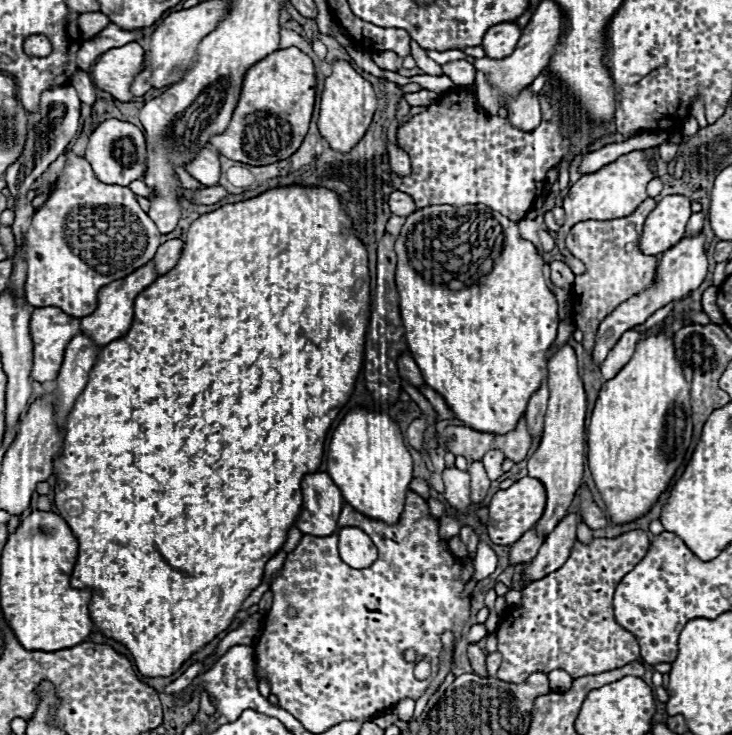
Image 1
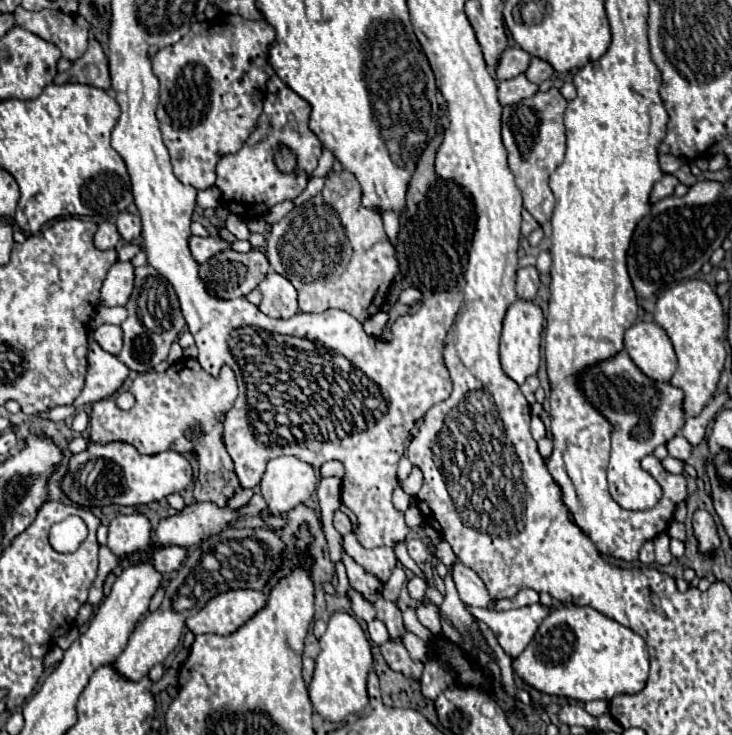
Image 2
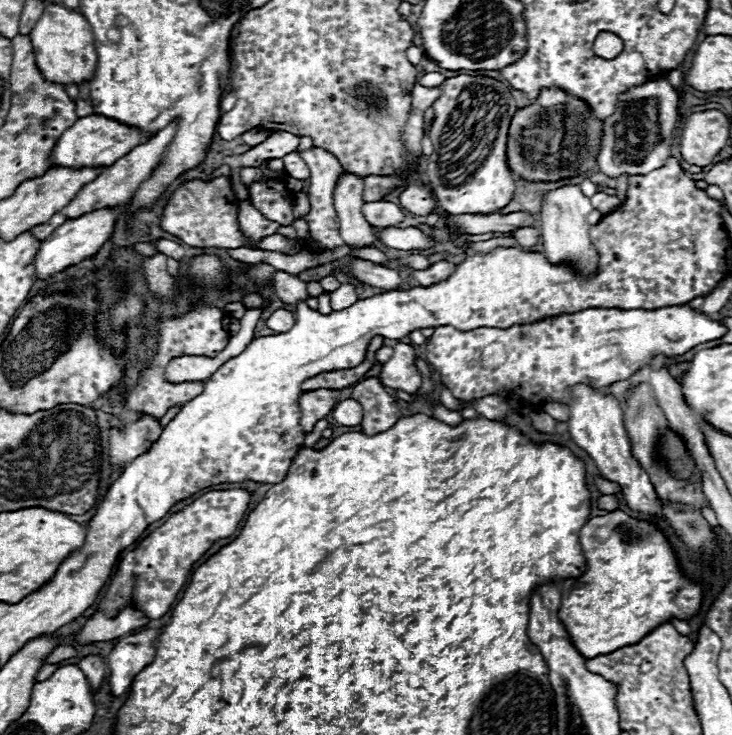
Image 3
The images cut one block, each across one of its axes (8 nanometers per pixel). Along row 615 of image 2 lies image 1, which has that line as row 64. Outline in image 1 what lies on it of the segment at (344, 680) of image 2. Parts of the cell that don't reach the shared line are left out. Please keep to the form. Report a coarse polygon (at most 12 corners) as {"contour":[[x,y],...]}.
{"contour":[[350,62],[332,64],[320,136],[350,152],[376,112],[372,84]]}

